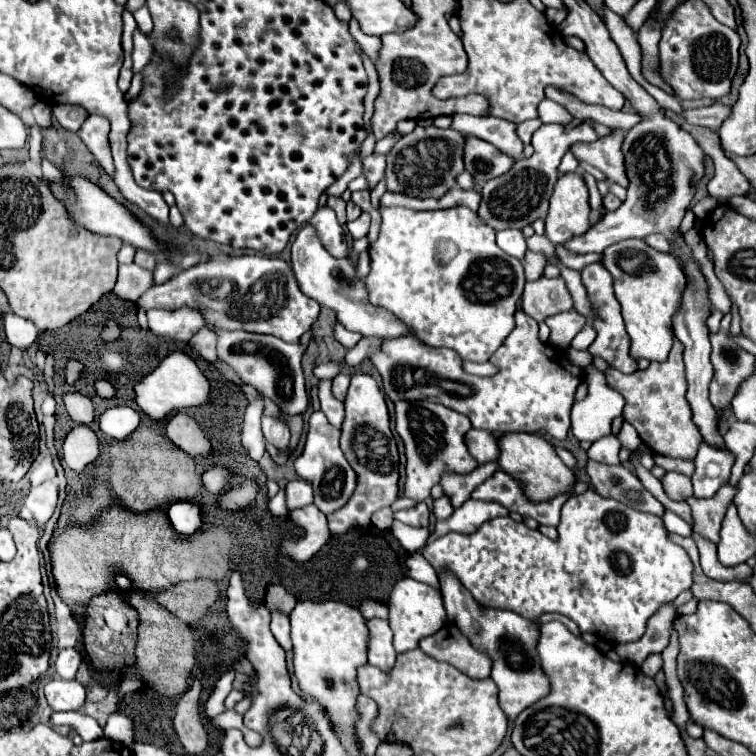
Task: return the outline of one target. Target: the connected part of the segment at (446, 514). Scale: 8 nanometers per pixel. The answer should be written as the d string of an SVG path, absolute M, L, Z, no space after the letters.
M442 495L440 499L434 499L432 513L434 513L436 521L446 521L446 519L450 519L450 517L452 517L454 507L452 507L452 503L448 501L448 497L446 497L446 495Z

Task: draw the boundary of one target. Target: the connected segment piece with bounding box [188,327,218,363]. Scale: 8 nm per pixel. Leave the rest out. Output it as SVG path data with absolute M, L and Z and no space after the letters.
M204 327L200 333L196 333L196 337L192 337L192 341L188 343L194 351L198 351L206 361L214 363L216 361L216 333L210 331L208 327Z

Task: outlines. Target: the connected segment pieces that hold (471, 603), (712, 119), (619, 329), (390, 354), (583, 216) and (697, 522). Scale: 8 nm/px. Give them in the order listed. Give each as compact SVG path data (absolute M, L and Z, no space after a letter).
M442 569L438 573L438 581L450 623L454 623L476 647L484 649L492 657L492 679L500 689L500 707L504 709L508 719L516 719L518 713L522 713L526 707L530 707L550 691L548 679L542 673L536 655L536 641L540 635L538 625L516 613L478 605L468 589L462 587L458 577L448 569Z
M714 103L714 105L710 105L710 107L688 109L688 111L684 111L684 119L678 117L678 115L674 115L672 111L666 111L666 115L672 117L678 125L680 125L682 121L688 121L688 123L692 123L692 125L702 125L702 127L708 127L708 129L718 131L720 125L722 125L722 121L730 115L730 107L720 105L720 103Z
M592 263L592 265L586 265L582 269L582 283L590 295L590 301L592 301L592 307L596 311L596 317L592 321L594 329L598 331L598 337L596 341L590 345L590 353L592 355L598 355L602 357L606 363L610 363L612 367L620 369L622 373L632 373L636 371L636 361L628 355L628 349L630 349L630 341L628 341L628 333L624 329L624 319L620 315L620 303L616 301L614 297L614 281L612 281L612 275L604 269L602 263Z
M516 311L516 327L490 357L500 369L496 377L476 377L464 373L462 359L452 349L436 349L424 345L418 337L404 335L382 343L380 351L370 357L382 375L386 395L396 403L402 399L432 399L444 407L466 415L474 429L490 433L528 431L558 441L566 439L568 417L574 403L578 383L584 371L572 365L564 351L538 339L538 323L524 311Z
M562 173L550 197L546 217L546 237L560 245L590 227L588 185L580 173Z
M724 485L714 499L690 497L686 503L692 507L692 529L694 533L706 537L712 543L720 541L720 523L724 519L726 507L734 501L738 485Z

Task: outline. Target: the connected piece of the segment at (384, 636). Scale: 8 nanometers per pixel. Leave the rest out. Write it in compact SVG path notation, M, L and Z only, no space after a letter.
M368 619L366 627L370 631L368 637L368 663L374 667L380 667L384 671L390 671L397 653L392 647L392 631L388 627L386 619Z

